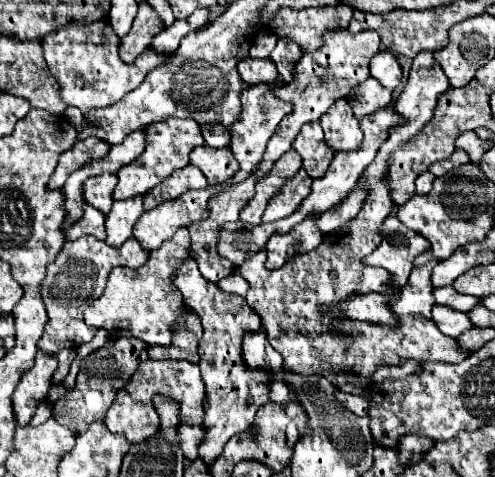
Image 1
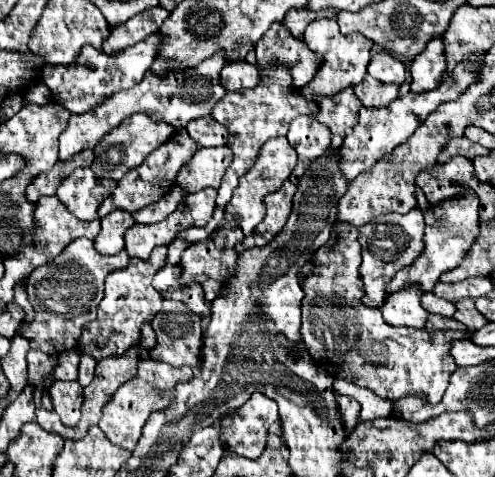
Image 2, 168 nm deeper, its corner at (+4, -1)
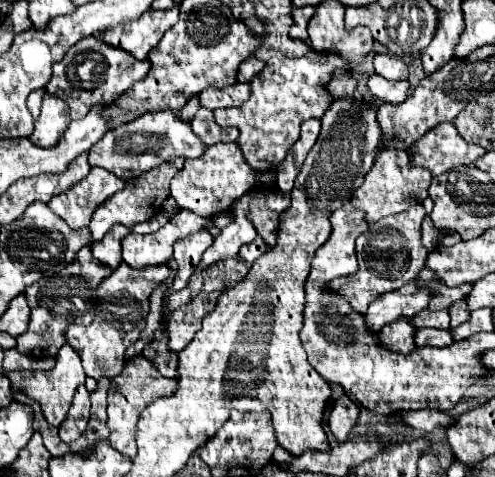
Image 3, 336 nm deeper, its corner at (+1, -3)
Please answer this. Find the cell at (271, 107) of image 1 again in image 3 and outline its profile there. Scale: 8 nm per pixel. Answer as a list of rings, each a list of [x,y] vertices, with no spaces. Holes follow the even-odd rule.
[[[328,55],[326,63],[316,63],[310,59],[272,57],[270,61],[266,61],[266,67],[260,71],[260,75],[250,81],[250,99],[240,107],[216,109],[214,119],[220,127],[238,127],[240,137],[236,143],[240,145],[246,163],[254,171],[272,171],[298,139],[300,123],[312,117],[320,119],[334,101],[322,87],[330,81],[336,67],[348,69],[346,63],[342,63],[342,59],[338,59],[336,55]]]

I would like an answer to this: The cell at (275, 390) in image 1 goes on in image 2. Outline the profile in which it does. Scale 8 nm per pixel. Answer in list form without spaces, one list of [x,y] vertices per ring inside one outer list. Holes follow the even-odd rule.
[[[255,391],[241,409],[221,421],[223,447],[247,459],[259,457],[263,453],[263,447],[267,445],[265,433],[269,433],[269,427],[275,423],[275,419],[277,403]]]

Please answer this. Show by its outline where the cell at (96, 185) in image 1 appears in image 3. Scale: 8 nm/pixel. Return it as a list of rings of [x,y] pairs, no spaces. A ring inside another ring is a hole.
[[[92,167],[82,181],[74,183],[62,195],[50,199],[48,207],[58,217],[62,217],[70,227],[82,229],[88,227],[92,213],[122,187],[124,187],[122,179],[110,175],[102,167]]]

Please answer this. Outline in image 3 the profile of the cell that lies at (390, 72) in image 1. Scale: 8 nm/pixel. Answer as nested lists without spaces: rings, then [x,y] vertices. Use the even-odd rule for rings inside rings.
[[[380,53],[374,57],[374,69],[378,75],[382,75],[388,81],[406,81],[408,79],[408,67],[404,61],[394,59],[392,55]]]

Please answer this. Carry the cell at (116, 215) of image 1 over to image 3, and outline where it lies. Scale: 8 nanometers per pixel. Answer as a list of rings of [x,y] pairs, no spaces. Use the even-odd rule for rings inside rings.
[[[114,225],[106,235],[104,235],[104,239],[102,241],[98,241],[98,243],[92,243],[90,245],[90,249],[92,249],[92,255],[98,259],[98,261],[102,261],[102,263],[106,263],[106,265],[110,265],[112,269],[114,267],[118,267],[118,263],[122,263],[122,253],[120,253],[120,241],[124,239],[124,235],[126,233],[130,233],[130,227],[126,227],[126,225]]]

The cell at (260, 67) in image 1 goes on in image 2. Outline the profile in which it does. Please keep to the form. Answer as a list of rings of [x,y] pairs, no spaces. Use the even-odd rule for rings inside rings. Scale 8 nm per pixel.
[[[247,61],[243,63],[227,63],[221,73],[221,85],[227,91],[239,91],[239,89],[249,89],[259,83],[259,69]]]

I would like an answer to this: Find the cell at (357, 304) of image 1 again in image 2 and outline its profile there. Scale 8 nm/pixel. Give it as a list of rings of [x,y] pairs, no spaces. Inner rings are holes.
[[[335,223],[331,229],[331,237],[327,245],[319,247],[313,257],[313,271],[301,281],[305,291],[303,297],[303,325],[299,333],[303,335],[303,343],[309,349],[311,357],[319,367],[323,367],[333,379],[345,379],[355,385],[371,389],[381,399],[397,401],[405,395],[425,395],[427,403],[435,405],[443,399],[443,393],[449,385],[451,373],[457,369],[455,359],[451,357],[451,341],[471,339],[473,331],[435,331],[427,333],[425,329],[409,329],[409,327],[391,327],[383,321],[381,309],[371,309],[361,303],[363,283],[359,279],[361,265],[361,249],[357,243],[359,229],[353,225]]]

